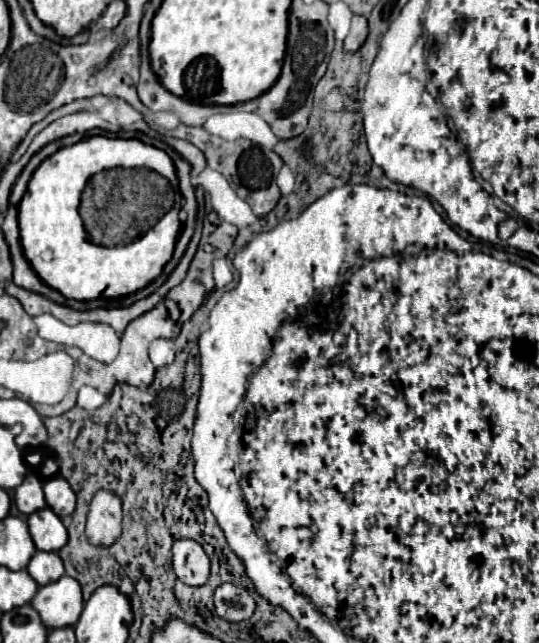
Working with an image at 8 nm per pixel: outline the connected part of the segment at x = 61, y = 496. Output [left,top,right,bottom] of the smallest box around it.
[44,476,76,516]

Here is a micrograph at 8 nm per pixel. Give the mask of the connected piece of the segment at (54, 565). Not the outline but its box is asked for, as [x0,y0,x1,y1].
[26,552,64,586]

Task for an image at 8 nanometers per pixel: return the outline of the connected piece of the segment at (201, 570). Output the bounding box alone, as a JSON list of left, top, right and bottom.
[174,538,210,587]

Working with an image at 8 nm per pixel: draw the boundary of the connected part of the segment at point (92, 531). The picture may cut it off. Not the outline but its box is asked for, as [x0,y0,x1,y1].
[86,490,122,546]

